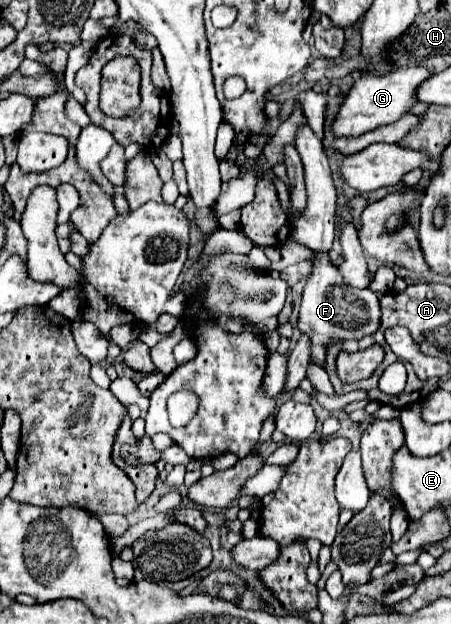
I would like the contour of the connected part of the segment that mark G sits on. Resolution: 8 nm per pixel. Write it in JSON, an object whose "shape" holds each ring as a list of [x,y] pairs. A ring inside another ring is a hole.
{"shape":[[[421,65],[415,67],[399,67],[397,71],[385,75],[385,77],[373,77],[373,75],[361,75],[359,81],[353,83],[345,103],[339,109],[339,115],[333,123],[333,133],[337,137],[341,135],[361,135],[365,131],[371,131],[379,125],[387,125],[393,121],[399,121],[399,117],[407,115],[413,105],[419,103],[415,97],[415,89],[423,83],[423,79],[431,77],[433,71],[423,69]]]}

